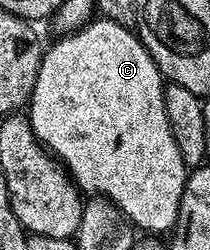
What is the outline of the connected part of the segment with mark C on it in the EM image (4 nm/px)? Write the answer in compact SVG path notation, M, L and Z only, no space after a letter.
M95 18L59 38L52 48L50 45L43 53L37 86L33 86L29 119L39 143L63 159L62 167L80 189L83 187L85 191L93 192L89 194L106 198L147 234L170 233L176 227L175 219L181 216L179 203L189 169L181 158L181 150L177 150L169 124L165 77L142 40L128 25Z

